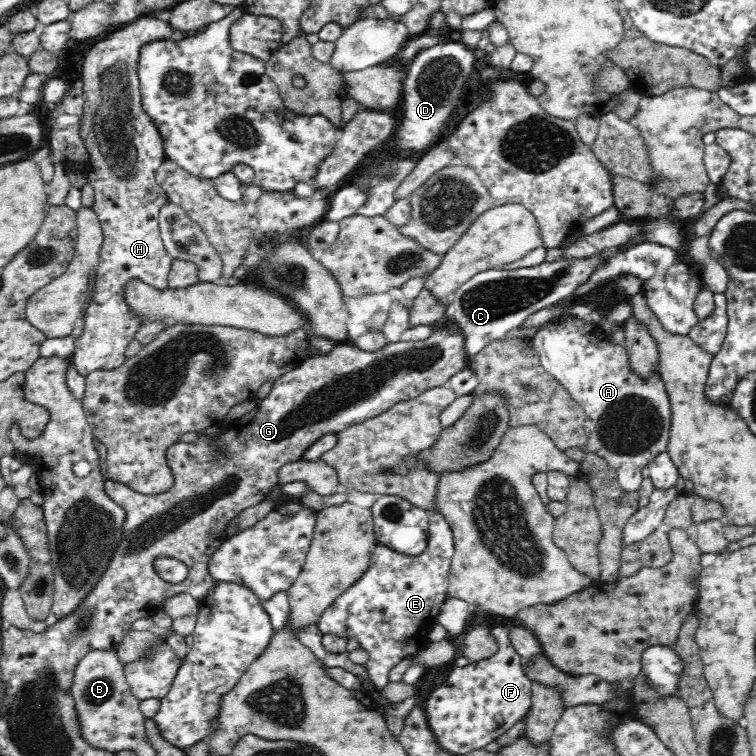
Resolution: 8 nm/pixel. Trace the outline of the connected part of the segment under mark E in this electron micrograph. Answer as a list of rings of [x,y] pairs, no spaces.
[[[429,512],[429,524],[426,546],[415,555],[400,553],[388,545],[378,544],[372,550],[372,560],[367,574],[362,576],[355,586],[346,590],[345,594],[336,598],[336,602],[322,614],[316,626],[325,637],[336,636],[338,640],[355,639],[361,647],[368,650],[369,659],[366,666],[369,678],[374,682],[374,689],[384,688],[388,682],[389,671],[402,659],[418,654],[430,642],[429,626],[436,620],[439,606],[446,600],[448,570],[450,570],[451,554],[454,552],[451,528],[444,517],[436,512]]]

